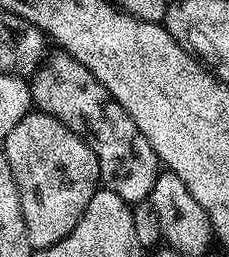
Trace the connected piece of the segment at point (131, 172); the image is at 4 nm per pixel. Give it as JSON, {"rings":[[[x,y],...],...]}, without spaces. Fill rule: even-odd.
{"rings":[[[57,50],[54,53],[31,77],[36,111],[59,118],[63,126],[79,134],[79,138],[91,146],[99,162],[101,184],[104,187],[130,202],[148,201],[159,171],[159,161],[155,150],[151,150],[151,142],[143,138],[139,126],[131,122],[127,110],[115,102],[115,98],[101,85],[99,78],[87,70],[87,66],[66,52]]]}

